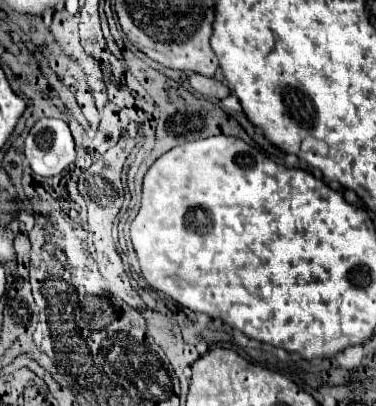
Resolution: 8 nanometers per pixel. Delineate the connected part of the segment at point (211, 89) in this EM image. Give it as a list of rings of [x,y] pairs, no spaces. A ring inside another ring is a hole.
[[[191,74],[189,76],[189,84],[195,92],[203,94],[203,96],[209,96],[209,98],[225,98],[229,96],[229,88],[223,86],[221,82],[213,80],[213,78],[207,78],[207,76],[201,76],[201,74]]]

